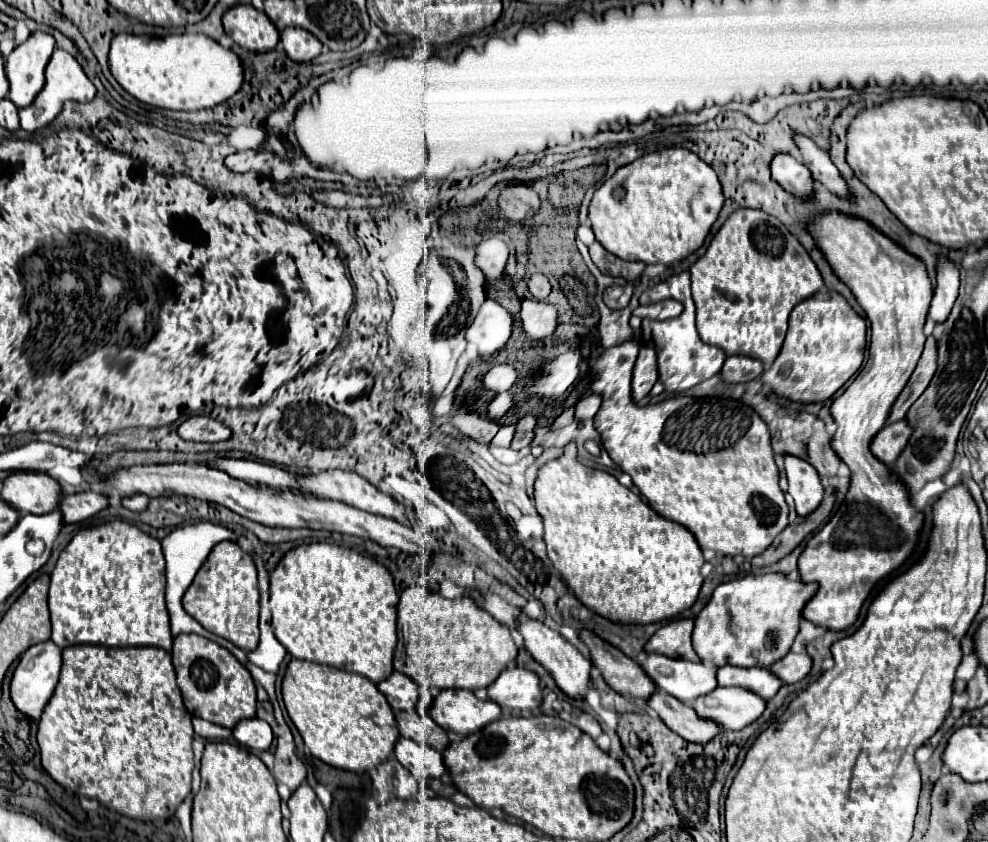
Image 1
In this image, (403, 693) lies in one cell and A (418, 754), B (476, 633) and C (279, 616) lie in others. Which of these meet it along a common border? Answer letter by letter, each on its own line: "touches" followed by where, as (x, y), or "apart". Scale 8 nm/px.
A: apart
B: touches (410, 677)
C: touches (385, 678)

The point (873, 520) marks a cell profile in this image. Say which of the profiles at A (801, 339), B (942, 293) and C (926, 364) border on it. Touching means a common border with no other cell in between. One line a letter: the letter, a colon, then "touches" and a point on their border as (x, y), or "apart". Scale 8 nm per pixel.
A: touches (866, 319)
B: touches (931, 300)
C: touches (906, 382)

